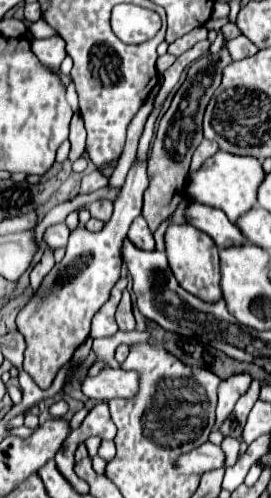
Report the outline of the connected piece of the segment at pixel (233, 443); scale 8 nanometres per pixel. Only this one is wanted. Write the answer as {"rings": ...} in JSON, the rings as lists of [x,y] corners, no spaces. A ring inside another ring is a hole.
{"rings":[[[225,438],[221,446],[227,454],[227,466],[233,466],[237,462],[237,456],[239,456],[239,446],[241,446],[239,438]]]}

